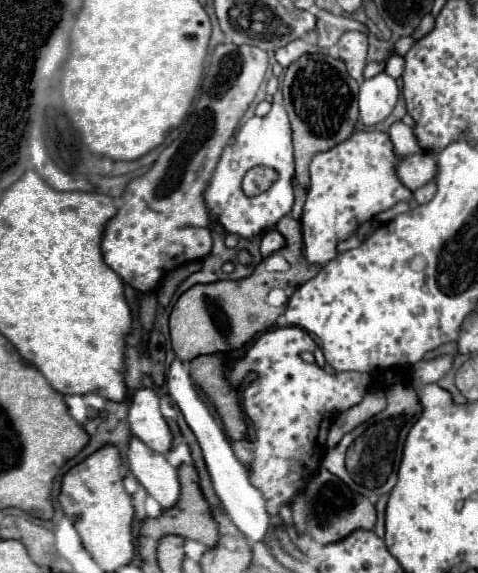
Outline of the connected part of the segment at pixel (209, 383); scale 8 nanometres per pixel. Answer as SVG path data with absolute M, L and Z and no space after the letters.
M199 355L189 361L189 371L195 385L201 387L209 401L213 401L227 435L231 439L243 439L247 433L247 425L243 419L237 391L227 383L225 377L225 355Z

